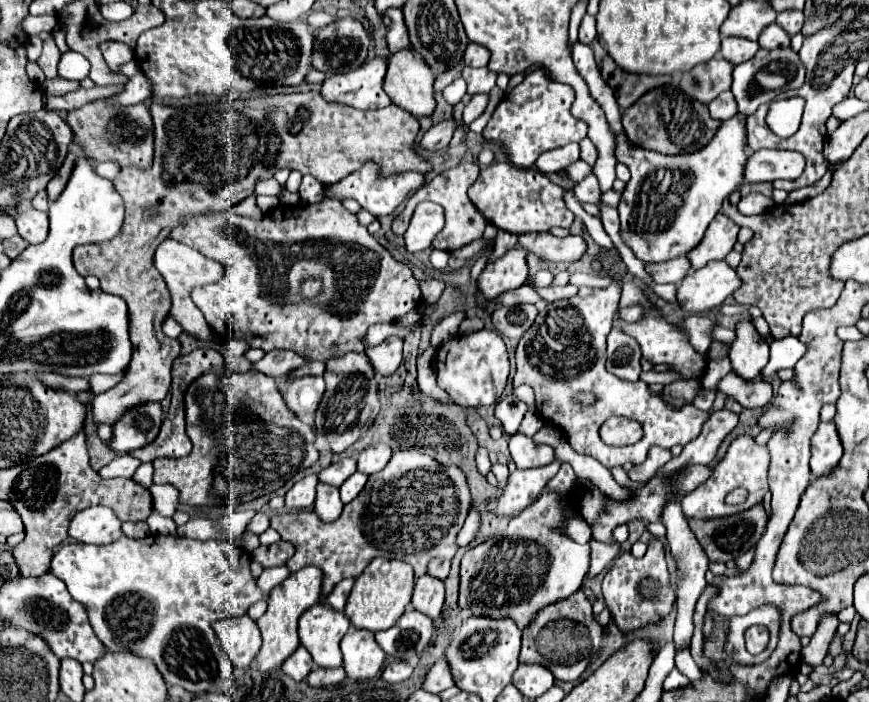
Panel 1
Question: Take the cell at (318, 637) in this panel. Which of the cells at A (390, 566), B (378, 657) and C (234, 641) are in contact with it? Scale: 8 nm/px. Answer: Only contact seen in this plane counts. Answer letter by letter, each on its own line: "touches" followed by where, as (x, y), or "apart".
A: touches (347, 618)
B: touches (340, 647)
C: apart

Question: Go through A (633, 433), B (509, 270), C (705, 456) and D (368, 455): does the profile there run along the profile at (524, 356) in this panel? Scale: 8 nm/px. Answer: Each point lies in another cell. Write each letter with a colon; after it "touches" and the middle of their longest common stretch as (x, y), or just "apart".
A: touches (622, 445)
B: apart
C: touches (699, 432)
D: apart

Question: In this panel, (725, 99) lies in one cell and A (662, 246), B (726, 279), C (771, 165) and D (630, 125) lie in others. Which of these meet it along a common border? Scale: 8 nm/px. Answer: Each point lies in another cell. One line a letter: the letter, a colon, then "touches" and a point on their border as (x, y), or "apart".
A: touches (730, 117)
B: apart
C: apart
D: touches (711, 114)

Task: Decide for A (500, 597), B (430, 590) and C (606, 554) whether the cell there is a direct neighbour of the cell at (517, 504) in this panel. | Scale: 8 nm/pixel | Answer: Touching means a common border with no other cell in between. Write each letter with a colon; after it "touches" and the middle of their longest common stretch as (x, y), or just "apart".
A: touches (528, 505)
B: apart
C: apart

